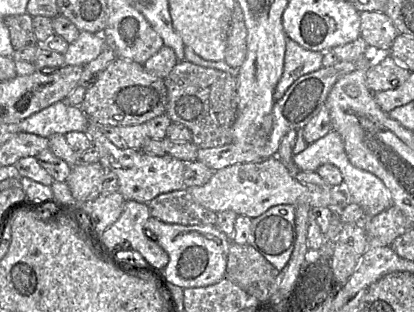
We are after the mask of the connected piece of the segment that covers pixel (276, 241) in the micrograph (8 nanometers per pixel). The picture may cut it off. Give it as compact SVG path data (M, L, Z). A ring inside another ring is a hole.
M280 204L251 220L247 244L254 247L278 271L288 263L296 240L296 207Z

